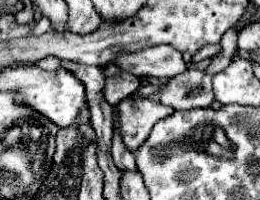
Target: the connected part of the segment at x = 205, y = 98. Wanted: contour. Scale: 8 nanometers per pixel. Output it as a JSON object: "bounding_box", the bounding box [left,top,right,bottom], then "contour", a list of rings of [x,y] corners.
{"bounding_box":[160,69,214,111],"contour":[[[188,69],[182,75],[172,77],[160,89],[160,101],[176,111],[210,107],[214,101],[212,95],[212,75],[198,69]]]}

